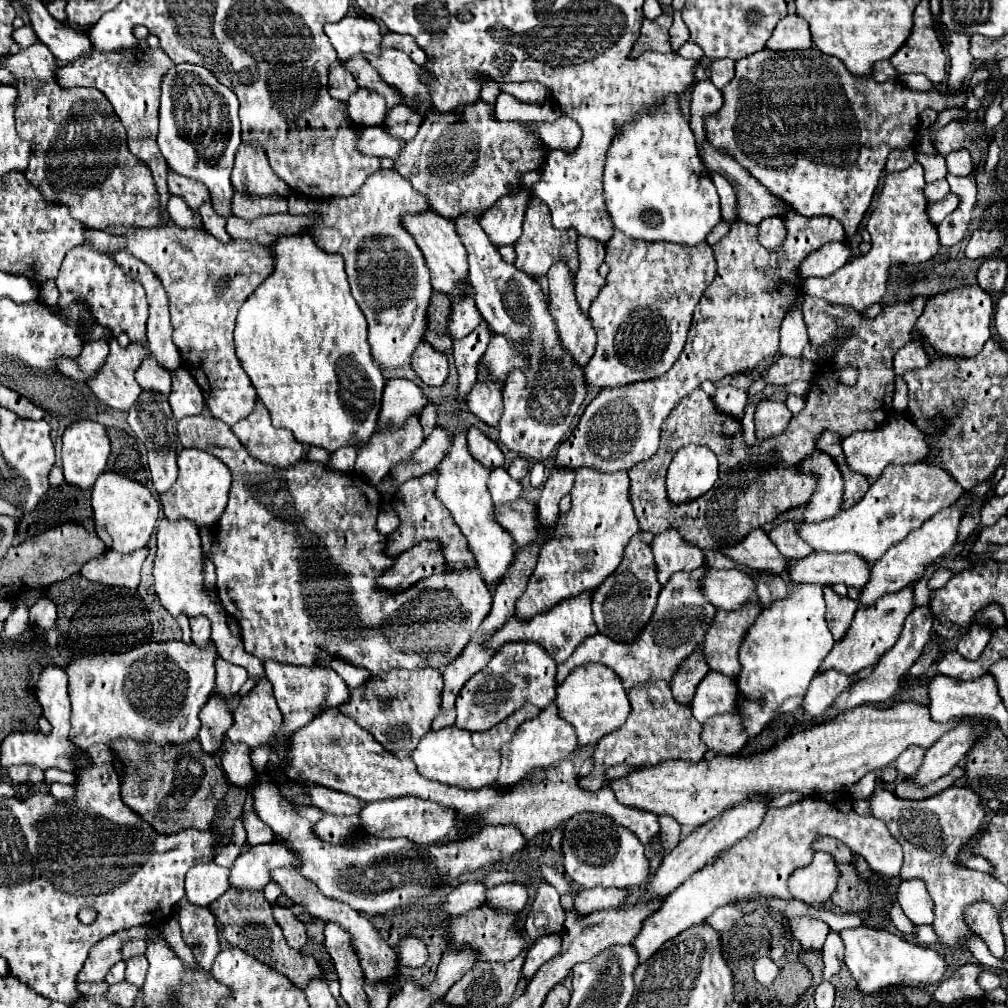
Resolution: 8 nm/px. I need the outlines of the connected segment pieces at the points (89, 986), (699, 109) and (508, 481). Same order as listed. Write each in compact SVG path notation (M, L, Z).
M78 982L77 990L84 996L105 996L109 986L105 982L81 983Z
M695 82L693 84L693 100L691 100L691 128L695 132L697 144L705 142L703 132L703 118L715 114L723 104L721 92L709 82Z
M493 468L491 470L491 476L487 480L487 488L489 488L489 494L491 494L495 504L507 504L507 502L519 498L523 492L521 484L515 482L505 472L505 468Z

